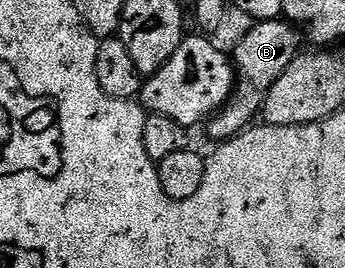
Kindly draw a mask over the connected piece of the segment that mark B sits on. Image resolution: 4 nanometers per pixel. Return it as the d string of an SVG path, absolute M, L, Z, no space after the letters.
M281 18L269 19L266 22L255 22L254 27L247 33L232 52L232 62L235 67L235 76L237 83L235 84L234 93L230 96L226 106L217 112L208 122L208 133L214 138L214 141L225 141L233 138L237 134L241 134L261 112L262 103L265 99L265 93L277 81L280 73L291 64L291 61L301 52L299 30L289 22L283 21Z

